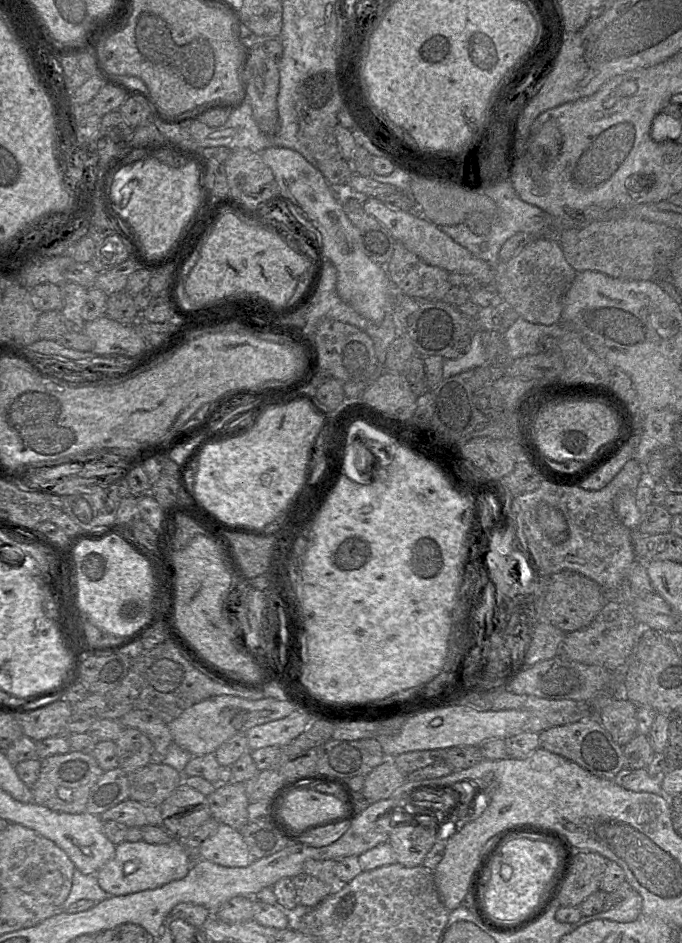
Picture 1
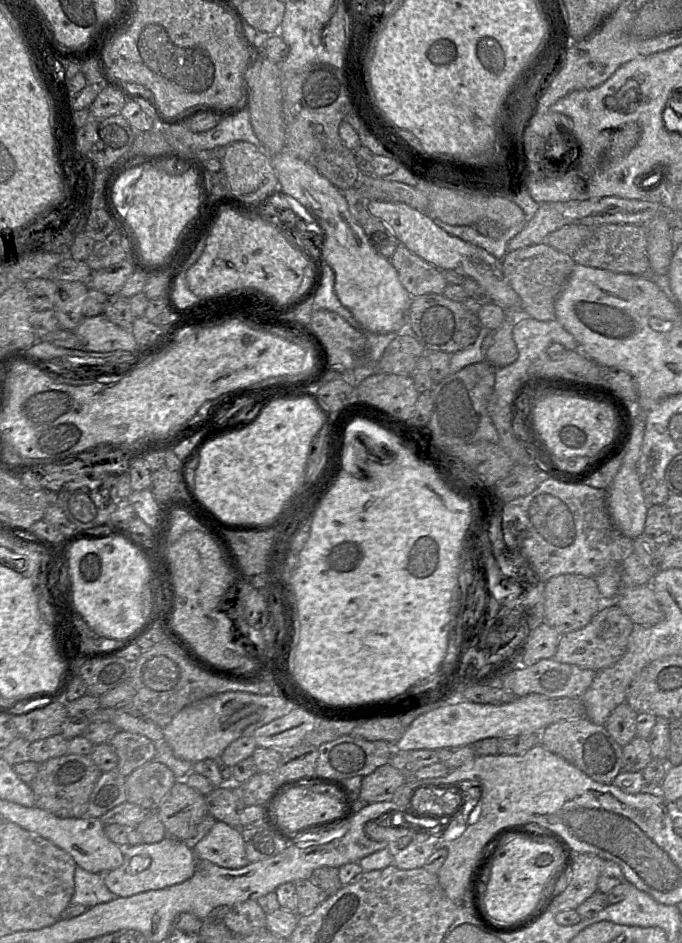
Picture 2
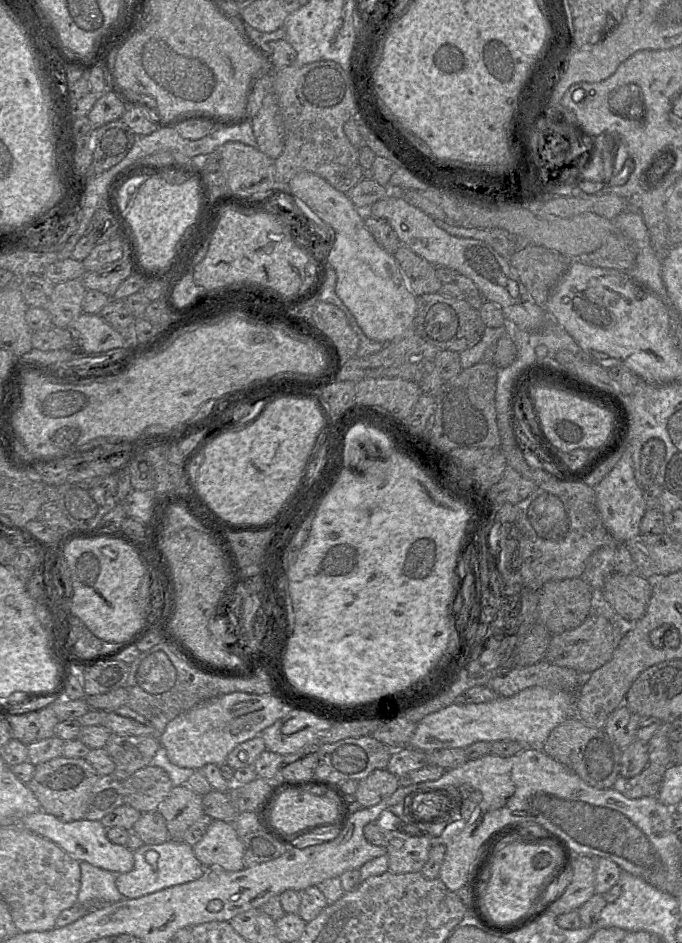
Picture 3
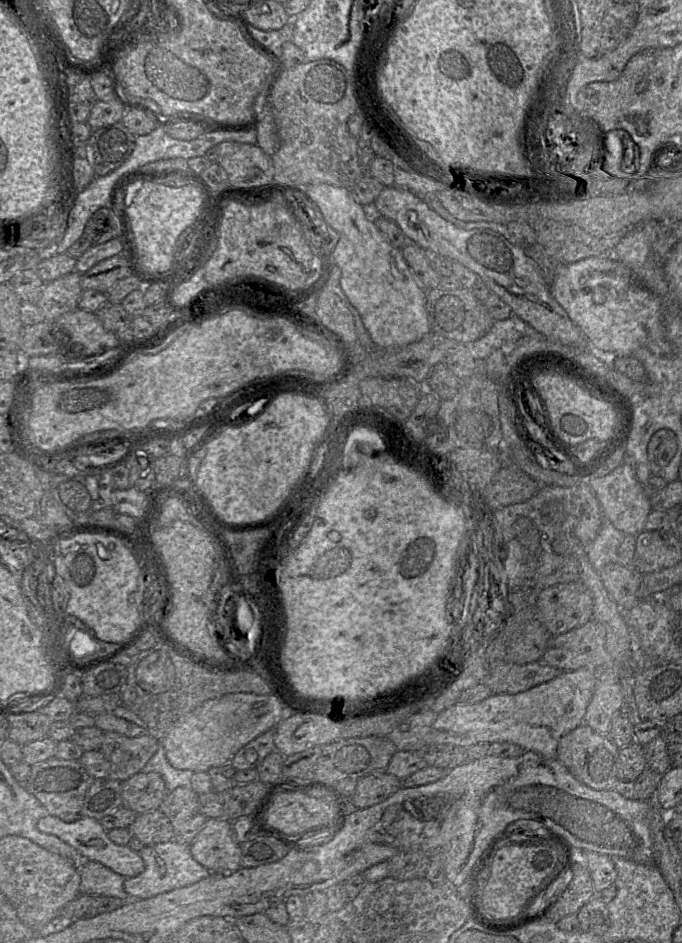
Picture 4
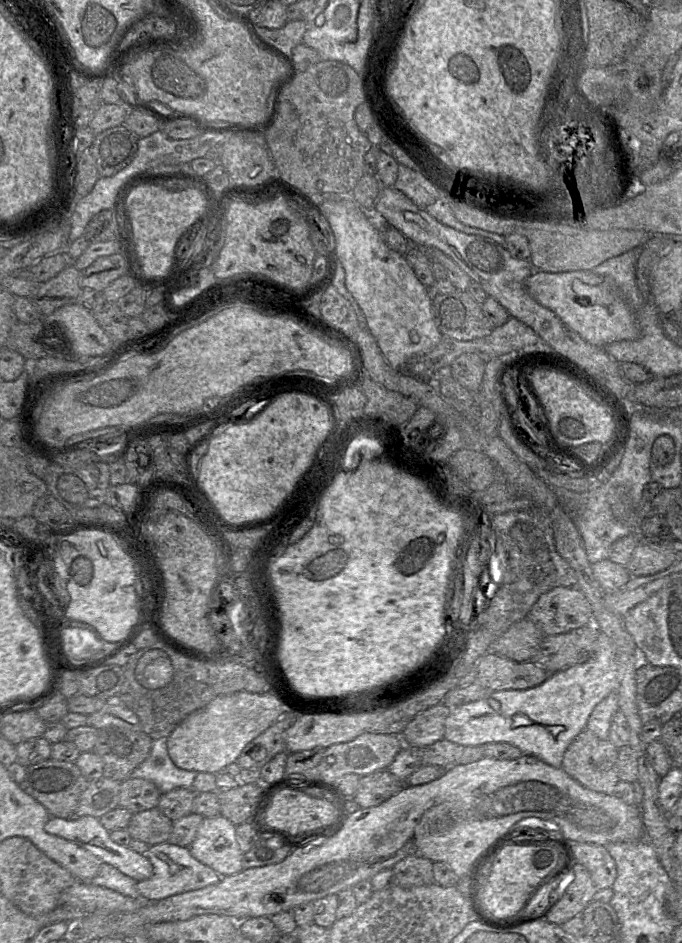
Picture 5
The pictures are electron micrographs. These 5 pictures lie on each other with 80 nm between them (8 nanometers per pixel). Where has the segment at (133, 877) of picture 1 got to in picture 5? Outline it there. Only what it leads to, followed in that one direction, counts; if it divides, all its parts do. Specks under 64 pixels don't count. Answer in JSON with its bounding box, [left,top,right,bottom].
[136,841,221,901]

